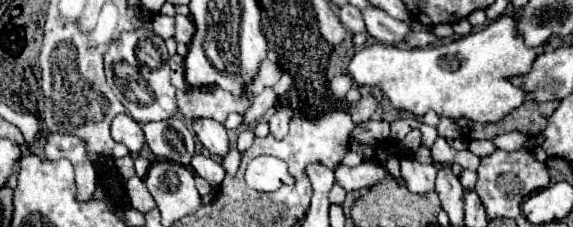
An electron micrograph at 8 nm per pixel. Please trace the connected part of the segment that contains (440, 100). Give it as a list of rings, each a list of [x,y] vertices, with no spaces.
[[[499,16],[493,22],[489,22],[485,28],[471,32],[463,38],[457,38],[453,42],[445,42],[439,46],[427,46],[427,48],[399,48],[399,46],[385,46],[385,44],[371,44],[361,50],[357,50],[351,56],[351,62],[347,66],[347,74],[357,82],[359,86],[379,86],[381,92],[389,98],[393,108],[401,112],[409,112],[413,116],[423,116],[429,110],[433,110],[439,118],[469,118],[475,122],[497,122],[505,114],[509,114],[513,108],[519,108],[525,102],[525,92],[509,82],[511,76],[527,74],[533,66],[533,60],[537,54],[543,52],[543,46],[539,48],[527,48],[523,44],[523,38],[515,36],[517,22],[511,16]]]

